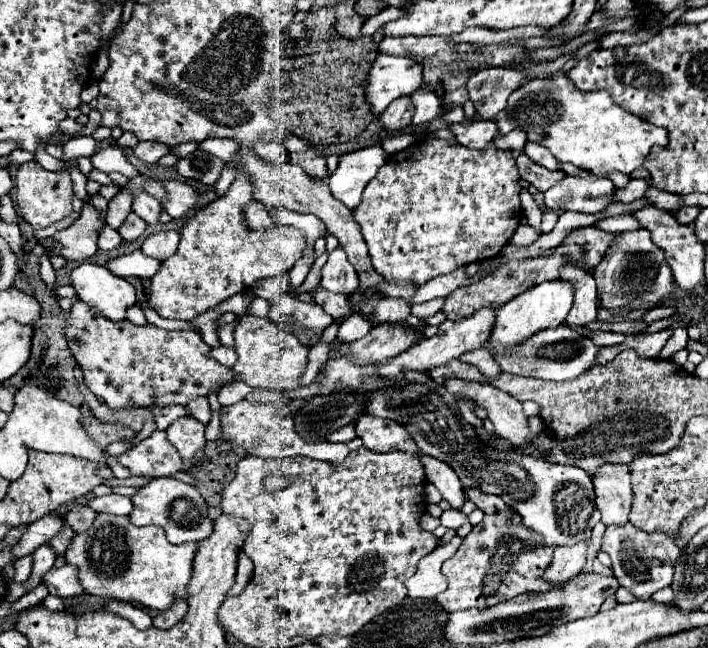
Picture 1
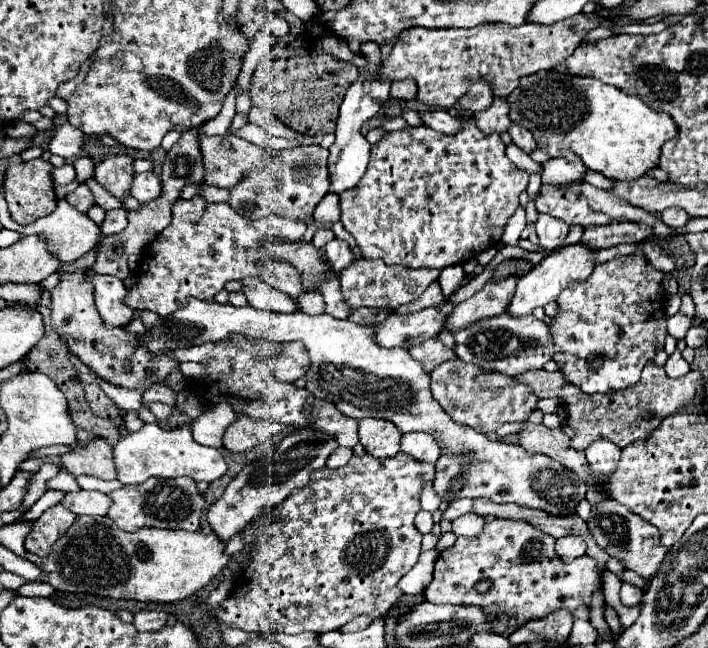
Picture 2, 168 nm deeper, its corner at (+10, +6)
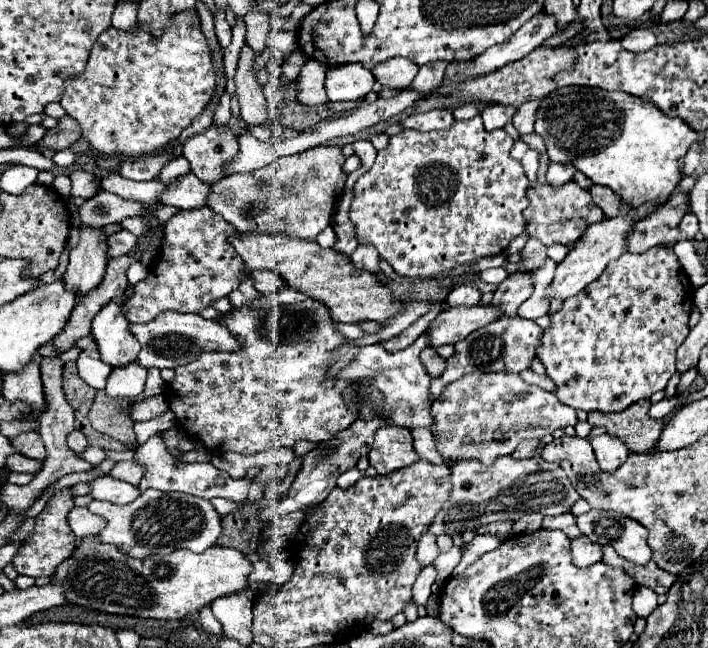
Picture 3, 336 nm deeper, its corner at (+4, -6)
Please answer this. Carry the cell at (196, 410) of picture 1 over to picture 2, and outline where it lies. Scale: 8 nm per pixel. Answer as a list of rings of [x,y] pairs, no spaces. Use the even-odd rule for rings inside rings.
[[[186,386],[177,394],[176,406],[183,410],[189,417],[190,422],[178,426],[172,432],[164,432],[156,424],[144,424],[138,432],[126,434],[116,446],[114,446],[114,464],[118,472],[118,480],[122,484],[140,484],[148,480],[150,476],[160,478],[178,478],[178,476],[190,476],[192,480],[204,480],[214,482],[216,478],[224,476],[226,464],[220,450],[202,446],[192,438],[192,422],[200,416],[200,396],[192,388]]]

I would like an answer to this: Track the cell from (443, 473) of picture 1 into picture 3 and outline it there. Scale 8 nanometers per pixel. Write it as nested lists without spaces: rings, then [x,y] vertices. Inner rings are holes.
[[[416,428],[412,432],[412,436],[414,436],[414,448],[420,458],[432,460],[432,464],[444,464],[442,458],[438,456],[438,450],[434,444],[434,434],[428,428]]]

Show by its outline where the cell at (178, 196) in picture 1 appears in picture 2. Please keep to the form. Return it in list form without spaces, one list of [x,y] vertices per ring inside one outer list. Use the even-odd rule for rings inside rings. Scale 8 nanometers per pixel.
[[[142,172],[142,174],[134,174],[134,180],[132,180],[132,196],[146,204],[146,202],[152,202],[160,196],[162,192],[162,182],[160,178],[154,174],[154,172]]]

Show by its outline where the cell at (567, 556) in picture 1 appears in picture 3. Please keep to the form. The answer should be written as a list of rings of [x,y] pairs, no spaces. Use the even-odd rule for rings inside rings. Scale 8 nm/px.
[[[586,536],[572,540],[572,558],[578,566],[592,566],[602,560],[602,546],[590,542]]]

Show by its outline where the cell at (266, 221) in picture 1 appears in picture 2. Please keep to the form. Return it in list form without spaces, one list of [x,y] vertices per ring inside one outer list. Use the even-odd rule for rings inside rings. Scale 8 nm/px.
[[[204,184],[200,196],[204,196],[206,200],[212,200],[212,202],[228,202],[228,190],[216,188],[216,186],[206,186]]]

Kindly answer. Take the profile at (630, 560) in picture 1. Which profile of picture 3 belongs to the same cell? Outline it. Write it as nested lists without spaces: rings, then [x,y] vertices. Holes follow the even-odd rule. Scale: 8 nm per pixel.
[[[592,508],[588,514],[578,516],[576,522],[580,532],[592,542],[612,546],[622,558],[634,564],[646,564],[652,558],[650,546],[646,544],[648,530],[632,518],[612,510]]]

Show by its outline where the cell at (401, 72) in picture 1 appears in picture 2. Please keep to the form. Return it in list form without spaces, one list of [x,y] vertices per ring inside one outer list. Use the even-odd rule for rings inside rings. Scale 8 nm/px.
[[[358,54],[366,66],[364,70],[360,72],[358,80],[348,88],[346,96],[344,96],[344,102],[340,106],[340,116],[336,120],[336,140],[334,144],[330,146],[330,158],[328,158],[328,174],[330,174],[330,192],[332,194],[340,194],[348,188],[354,188],[354,184],[358,184],[366,172],[366,166],[368,166],[368,160],[370,160],[370,142],[360,134],[360,126],[372,118],[380,106],[388,100],[390,96],[390,80],[378,80],[376,78],[376,72],[380,70],[380,64],[382,62],[370,62],[364,54]]]

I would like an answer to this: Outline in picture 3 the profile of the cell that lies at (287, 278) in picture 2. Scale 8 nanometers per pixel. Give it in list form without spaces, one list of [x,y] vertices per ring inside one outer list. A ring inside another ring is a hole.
[[[252,270],[250,272],[254,288],[258,288],[258,292],[266,294],[266,292],[276,292],[278,288],[282,288],[282,280],[276,272],[270,270]]]

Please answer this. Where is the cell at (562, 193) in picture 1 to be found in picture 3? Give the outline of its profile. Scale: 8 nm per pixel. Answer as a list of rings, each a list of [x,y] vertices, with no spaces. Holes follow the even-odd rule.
[[[550,162],[550,164],[548,164],[548,174],[546,174],[546,178],[548,178],[548,182],[550,182],[554,188],[558,188],[558,186],[570,182],[574,172],[576,172],[576,168],[574,168],[570,162],[566,162],[566,164]]]

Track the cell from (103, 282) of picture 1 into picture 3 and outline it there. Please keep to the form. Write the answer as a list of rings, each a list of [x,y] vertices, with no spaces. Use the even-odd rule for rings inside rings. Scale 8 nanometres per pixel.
[[[110,302],[92,320],[92,336],[98,344],[100,360],[110,368],[122,368],[136,362],[140,344],[130,336],[130,322],[122,316],[120,304]]]

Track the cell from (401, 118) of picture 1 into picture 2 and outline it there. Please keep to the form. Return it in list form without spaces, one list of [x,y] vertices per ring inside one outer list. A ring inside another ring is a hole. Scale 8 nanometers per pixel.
[[[402,80],[402,82],[394,82],[392,84],[392,90],[390,90],[390,98],[394,100],[414,100],[416,98],[416,84],[408,82],[408,80]]]

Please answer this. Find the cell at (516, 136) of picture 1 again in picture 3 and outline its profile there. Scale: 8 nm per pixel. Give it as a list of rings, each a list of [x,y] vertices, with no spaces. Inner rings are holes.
[[[486,104],[482,108],[482,120],[484,120],[484,128],[490,132],[490,130],[496,130],[496,128],[504,128],[506,122],[512,120],[516,108],[506,108],[502,104]]]

